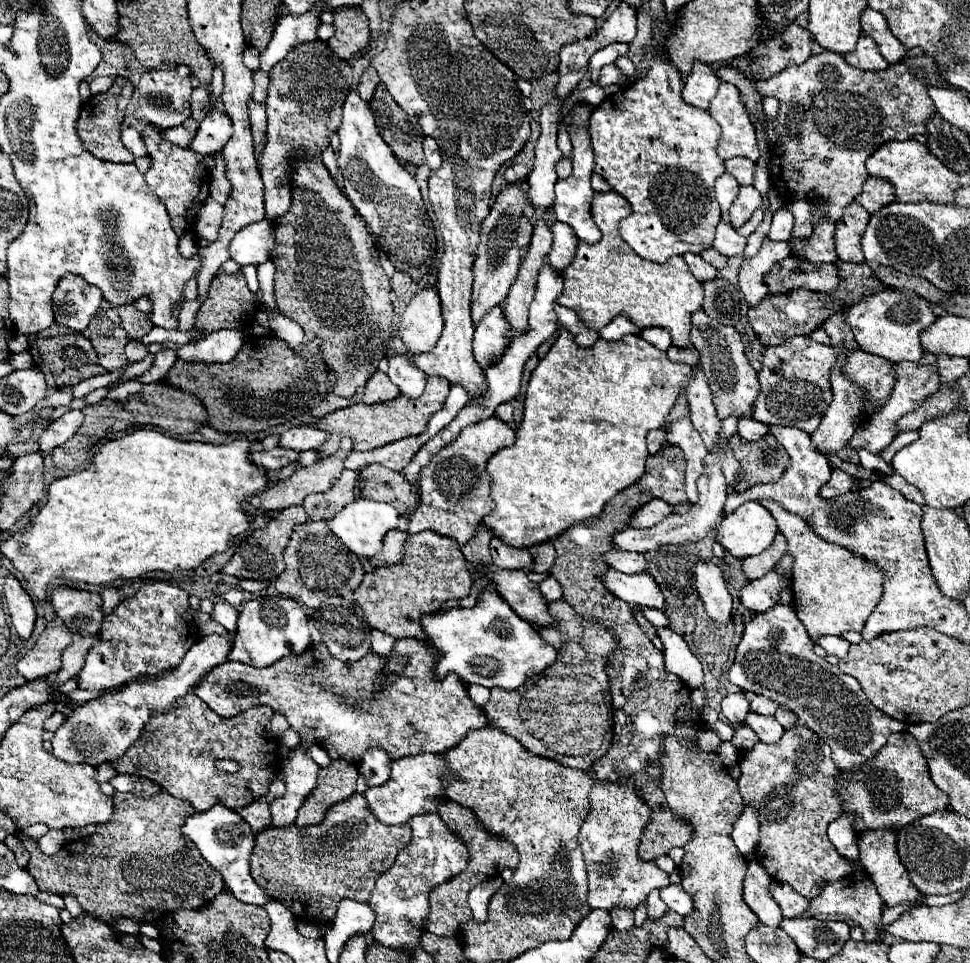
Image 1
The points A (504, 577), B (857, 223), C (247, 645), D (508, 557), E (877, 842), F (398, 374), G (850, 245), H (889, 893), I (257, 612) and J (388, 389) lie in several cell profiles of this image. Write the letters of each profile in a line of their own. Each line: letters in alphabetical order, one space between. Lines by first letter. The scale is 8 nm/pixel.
A
B G
C I
D
E H
F
J

